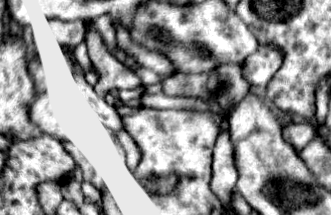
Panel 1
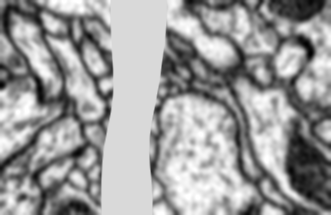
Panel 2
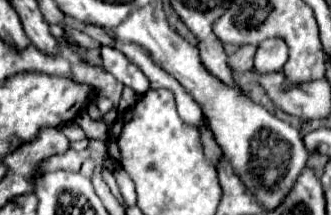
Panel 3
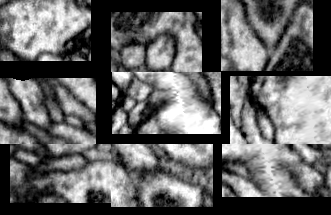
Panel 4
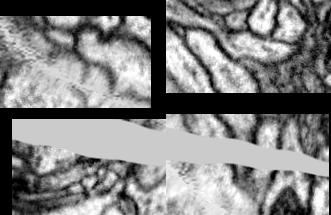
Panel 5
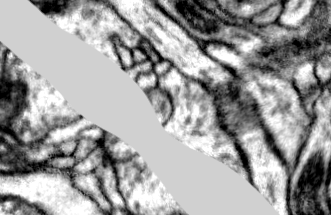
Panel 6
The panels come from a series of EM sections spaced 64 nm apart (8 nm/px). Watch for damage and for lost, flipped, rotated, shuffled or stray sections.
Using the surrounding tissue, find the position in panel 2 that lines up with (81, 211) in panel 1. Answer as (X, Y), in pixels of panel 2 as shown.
(88, 199)

